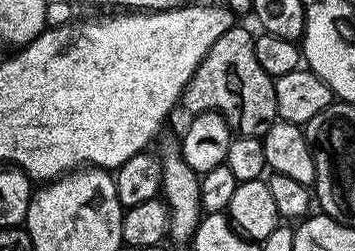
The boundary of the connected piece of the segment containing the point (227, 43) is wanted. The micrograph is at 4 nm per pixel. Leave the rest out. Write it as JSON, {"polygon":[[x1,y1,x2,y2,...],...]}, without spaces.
{"polygon":[[235,25,232,29,228,29,228,33,224,33,224,37,220,37,220,41,216,41,216,45,212,45,212,49,208,49,204,61,200,61,196,73,190,78,186,88,182,90,180,103,183,108,187,107,190,115,215,111,226,118,231,132,255,137,265,135,266,130,278,119,275,79,268,73,264,73,264,69,260,69,260,61,256,61,254,41,253,34,249,35,242,25]]}

